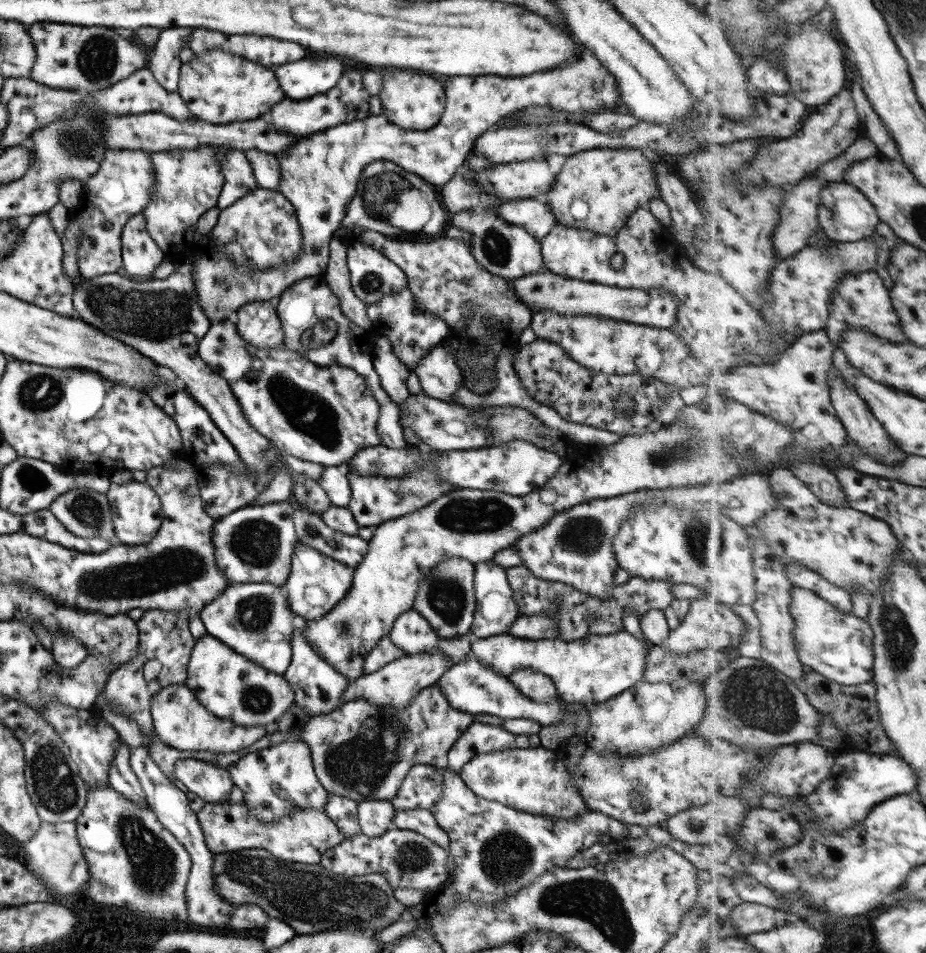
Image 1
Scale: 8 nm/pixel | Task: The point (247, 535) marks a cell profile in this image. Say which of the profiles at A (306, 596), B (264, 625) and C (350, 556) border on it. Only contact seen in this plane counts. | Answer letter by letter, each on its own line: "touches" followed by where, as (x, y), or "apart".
A: touches (289, 563)
B: touches (256, 581)
C: touches (292, 522)

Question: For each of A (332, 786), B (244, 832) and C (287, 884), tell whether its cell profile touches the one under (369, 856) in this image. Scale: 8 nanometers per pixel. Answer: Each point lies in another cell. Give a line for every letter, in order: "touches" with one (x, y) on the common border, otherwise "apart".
A: apart
B: touches (328, 848)
C: touches (357, 875)

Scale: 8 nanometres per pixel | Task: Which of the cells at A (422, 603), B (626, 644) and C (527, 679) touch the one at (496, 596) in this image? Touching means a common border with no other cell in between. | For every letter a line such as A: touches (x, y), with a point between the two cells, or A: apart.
A: touches (473, 596)
B: touches (490, 635)
C: apart

